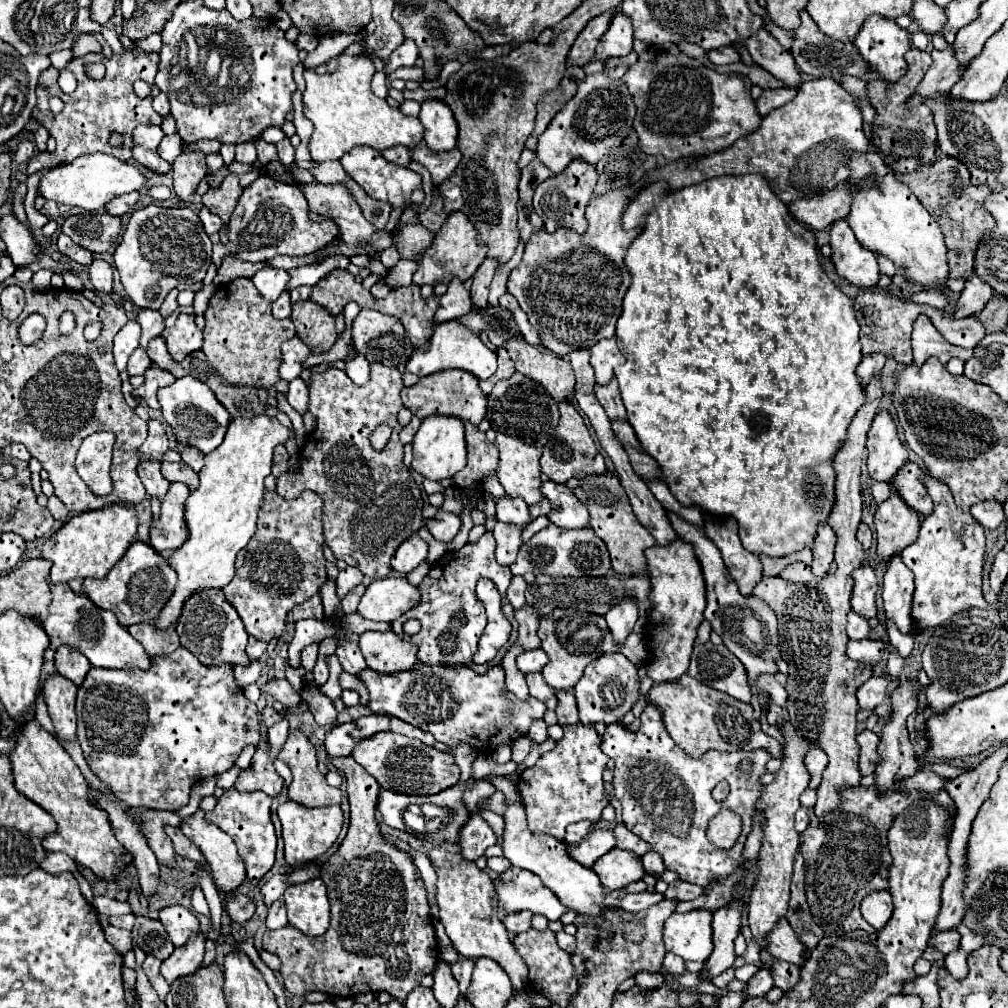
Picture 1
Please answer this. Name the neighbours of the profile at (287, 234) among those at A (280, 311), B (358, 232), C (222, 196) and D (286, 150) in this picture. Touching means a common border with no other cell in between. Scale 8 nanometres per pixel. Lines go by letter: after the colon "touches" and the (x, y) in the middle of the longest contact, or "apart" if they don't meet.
A: apart
B: touches (307, 202)
C: touches (234, 207)
D: apart

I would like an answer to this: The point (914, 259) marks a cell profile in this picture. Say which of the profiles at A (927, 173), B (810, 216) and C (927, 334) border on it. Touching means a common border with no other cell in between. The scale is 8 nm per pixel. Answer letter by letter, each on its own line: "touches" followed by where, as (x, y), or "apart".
A: touches (931, 217)
B: touches (850, 198)
C: apart

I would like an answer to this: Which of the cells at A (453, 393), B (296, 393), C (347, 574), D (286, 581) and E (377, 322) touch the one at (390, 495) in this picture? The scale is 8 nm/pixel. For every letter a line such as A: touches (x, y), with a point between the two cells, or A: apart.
A: touches (400, 396)
B: touches (308, 398)
C: touches (357, 569)
D: touches (321, 501)
E: touches (383, 363)

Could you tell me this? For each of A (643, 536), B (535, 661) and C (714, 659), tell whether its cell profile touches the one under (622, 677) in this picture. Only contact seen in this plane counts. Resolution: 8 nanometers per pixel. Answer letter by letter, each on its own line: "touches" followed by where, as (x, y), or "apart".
A: apart
B: apart
C: apart

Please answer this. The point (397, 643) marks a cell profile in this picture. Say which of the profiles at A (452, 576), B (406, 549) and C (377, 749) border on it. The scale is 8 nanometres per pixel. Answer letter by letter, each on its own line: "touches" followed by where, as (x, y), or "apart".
A: touches (417, 648)
B: apart
C: apart

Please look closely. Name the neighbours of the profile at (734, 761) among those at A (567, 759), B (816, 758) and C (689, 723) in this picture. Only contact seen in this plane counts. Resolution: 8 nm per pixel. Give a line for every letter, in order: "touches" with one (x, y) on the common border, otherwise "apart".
A: touches (601, 749)
B: apart
C: touches (710, 749)

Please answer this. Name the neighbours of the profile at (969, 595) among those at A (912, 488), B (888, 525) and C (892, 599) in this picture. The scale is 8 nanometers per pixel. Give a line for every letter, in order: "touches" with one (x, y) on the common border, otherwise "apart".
A: touches (928, 494)
B: touches (914, 539)
C: touches (913, 591)

